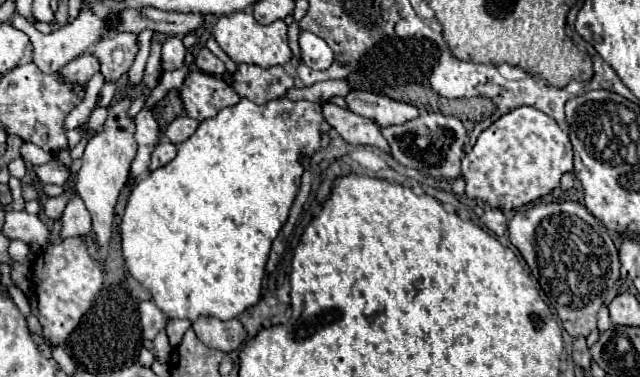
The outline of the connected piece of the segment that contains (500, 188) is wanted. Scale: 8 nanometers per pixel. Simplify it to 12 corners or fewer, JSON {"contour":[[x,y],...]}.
{"contour":[[532,106],[462,158],[466,196],[504,212],[546,196],[572,144]]}

